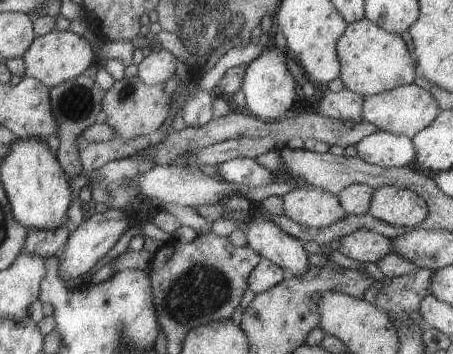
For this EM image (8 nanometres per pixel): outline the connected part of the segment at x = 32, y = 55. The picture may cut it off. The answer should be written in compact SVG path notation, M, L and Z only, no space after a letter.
M52 30L35 37L20 58L25 69L22 77L37 79L47 88L54 87L82 74L96 59L87 39L69 30Z

